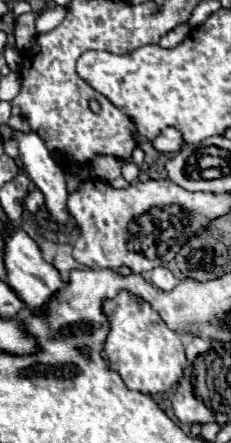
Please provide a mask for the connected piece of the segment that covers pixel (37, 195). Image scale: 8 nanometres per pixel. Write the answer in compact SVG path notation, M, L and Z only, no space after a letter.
M33 190L33 192L29 192L27 198L25 198L25 210L31 212L31 214L35 214L35 212L43 206L43 202L45 202L43 194L41 194L39 190Z

